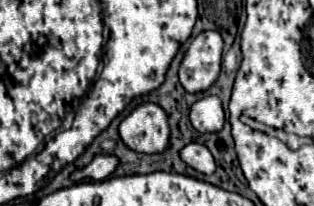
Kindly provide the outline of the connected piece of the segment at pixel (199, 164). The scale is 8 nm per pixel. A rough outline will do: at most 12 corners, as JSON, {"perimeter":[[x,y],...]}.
{"perimeter":[[184,147],[180,157],[192,169],[212,175],[216,163],[204,147]]}

